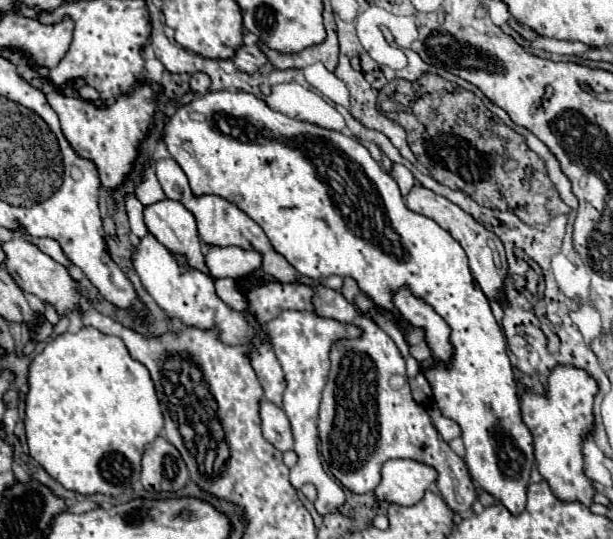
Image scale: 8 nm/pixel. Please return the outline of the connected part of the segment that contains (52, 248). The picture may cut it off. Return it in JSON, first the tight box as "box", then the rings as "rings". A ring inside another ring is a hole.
{"box":[32,238,68,266],"rings":[[[34,238],[32,244],[36,244],[44,254],[48,254],[50,258],[54,258],[56,262],[68,266],[68,260],[64,258],[64,252],[62,252],[62,248],[60,248],[60,244],[56,240],[52,240],[52,238]]]}

